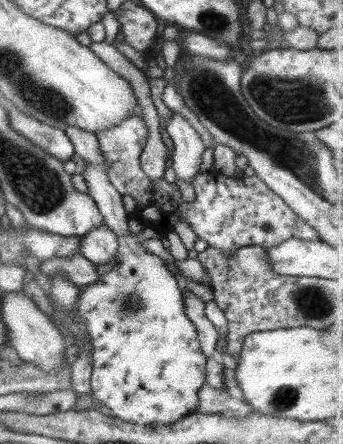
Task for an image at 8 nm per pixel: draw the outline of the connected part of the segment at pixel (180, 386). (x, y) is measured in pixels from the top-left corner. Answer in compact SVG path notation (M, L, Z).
M68 127L65 129L65 134L70 138L75 149L75 158L79 160L82 165L79 171L84 176L84 181L87 185L87 194L92 197L96 202L102 217L104 218L105 224L116 234L118 240L117 254L113 259L118 259L120 264L114 266L114 268L107 272L106 274L99 275L99 280L96 283L91 283L86 286L79 293L79 298L77 301L77 309L79 314L84 318L84 325L87 327L89 337L91 338L94 350L92 352L93 356L93 367L91 370L91 389L92 394L96 400L102 402L110 411L114 417L118 417L127 422L132 422L140 425L148 424L172 424L174 421L179 420L181 417L187 416L188 414L198 411L198 393L202 389L202 385L207 381L206 379L206 363L207 358L203 355L200 341L198 340L198 332L196 332L196 327L192 324L192 321L188 319L187 313L184 307L183 290L178 286L176 282L176 277L170 270L168 270L168 265L159 256L156 256L148 250L145 250L142 246L142 239L139 239L137 235L134 235L130 230L128 230L128 221L130 219L130 213L124 210L124 204L122 203L121 193L112 185L112 182L108 179L105 169L107 168L107 162L105 161L104 154L99 146L99 141L97 140L97 135L90 133L89 131L84 131L83 129L76 127Z

